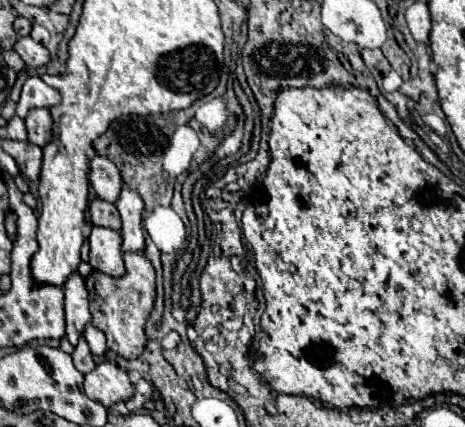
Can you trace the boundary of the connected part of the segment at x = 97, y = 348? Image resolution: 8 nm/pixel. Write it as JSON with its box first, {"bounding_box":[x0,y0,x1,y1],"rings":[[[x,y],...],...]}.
{"bounding_box":[84,324,106,356],"rings":[[[88,324],[84,330],[84,338],[90,346],[90,352],[94,356],[102,356],[106,352],[106,336],[102,330],[98,330],[94,324]]]}

